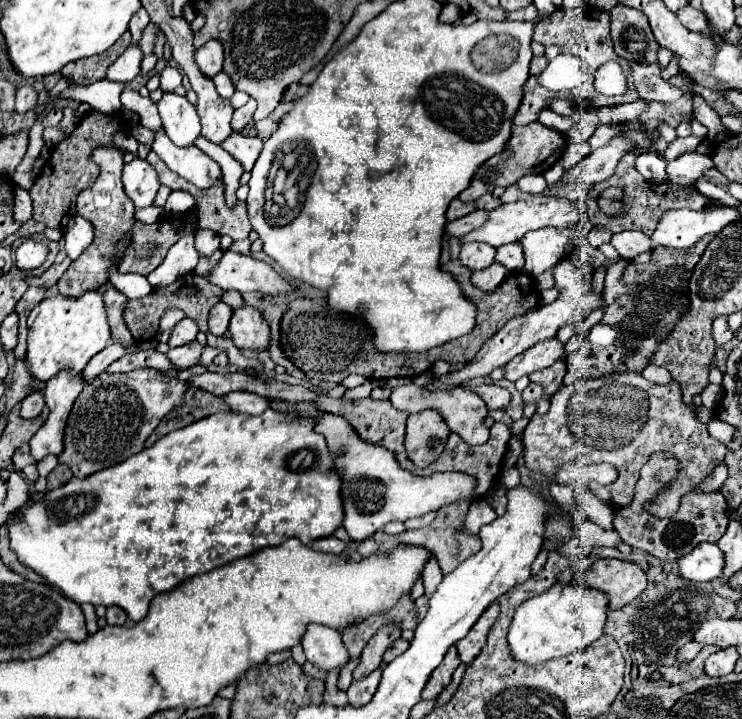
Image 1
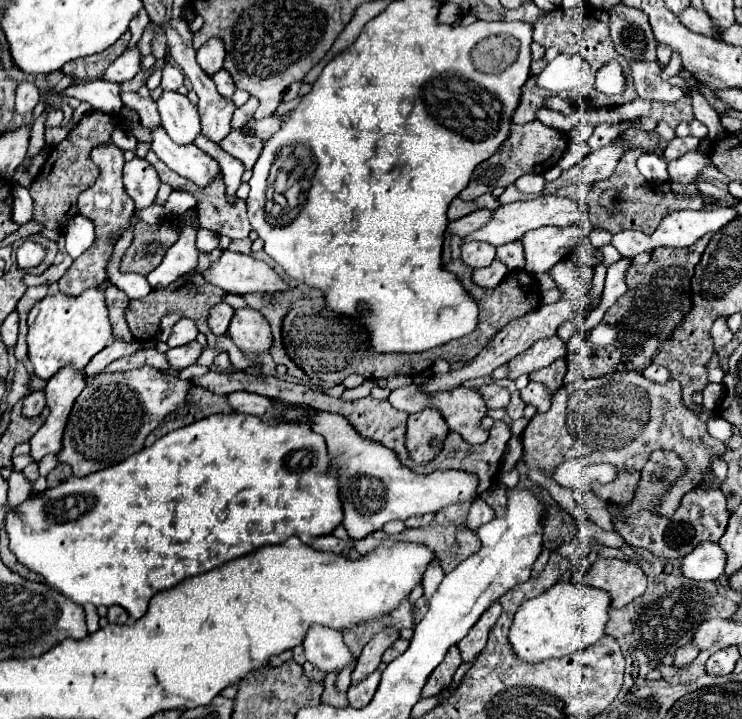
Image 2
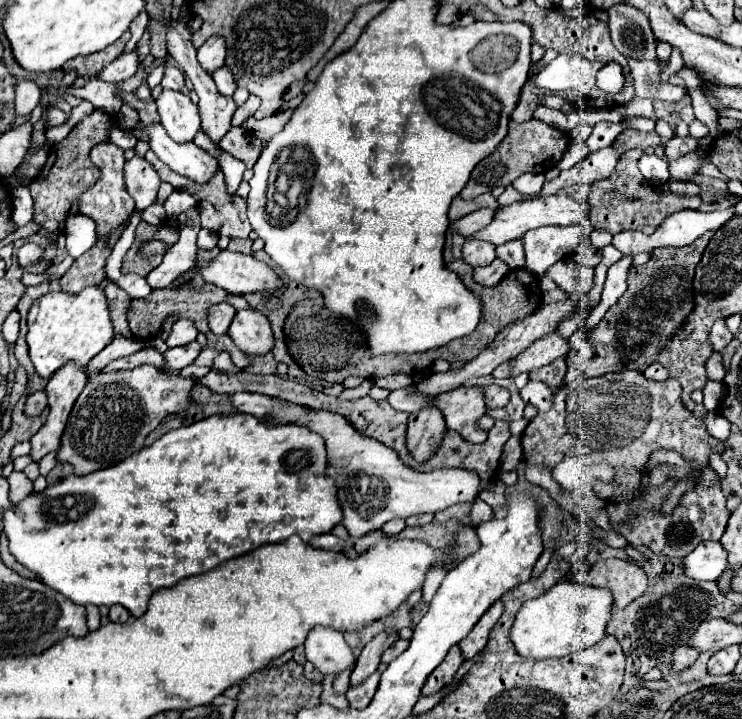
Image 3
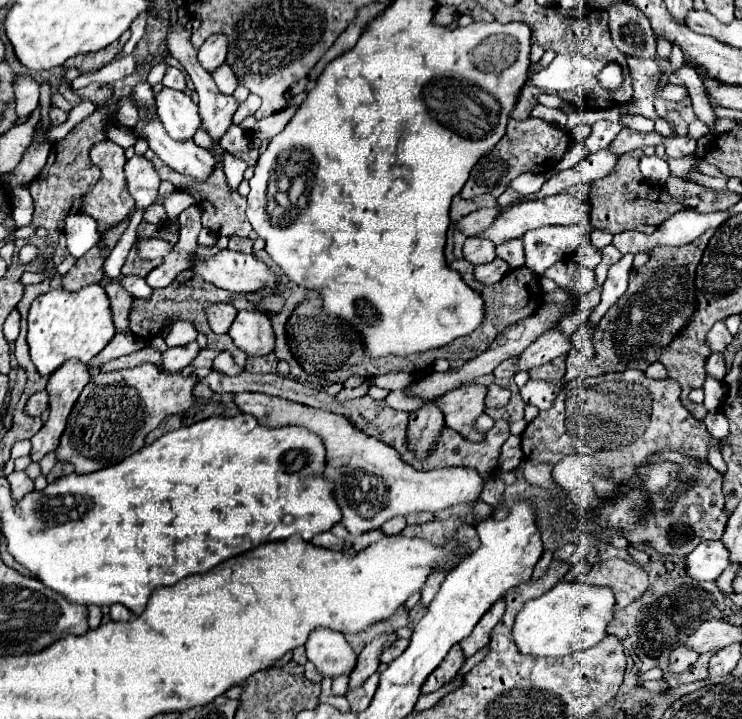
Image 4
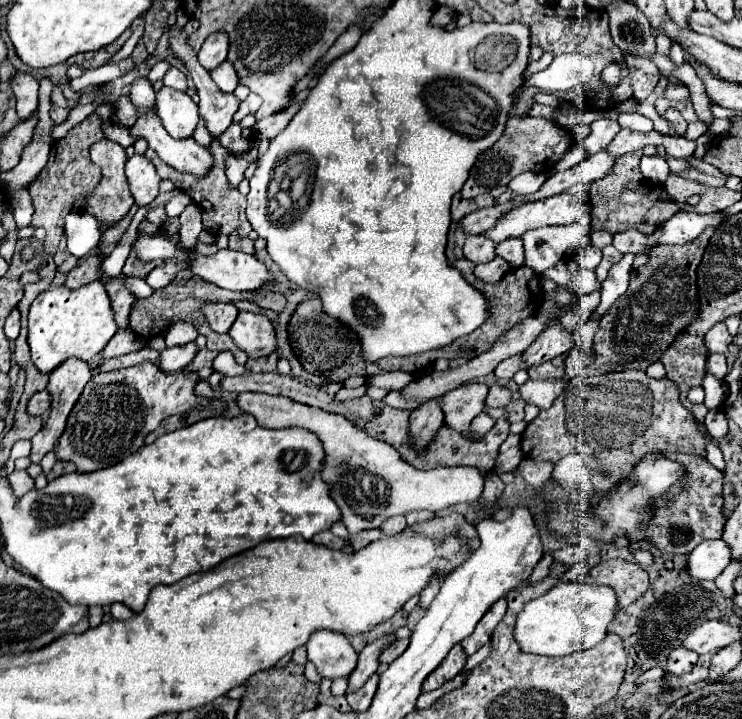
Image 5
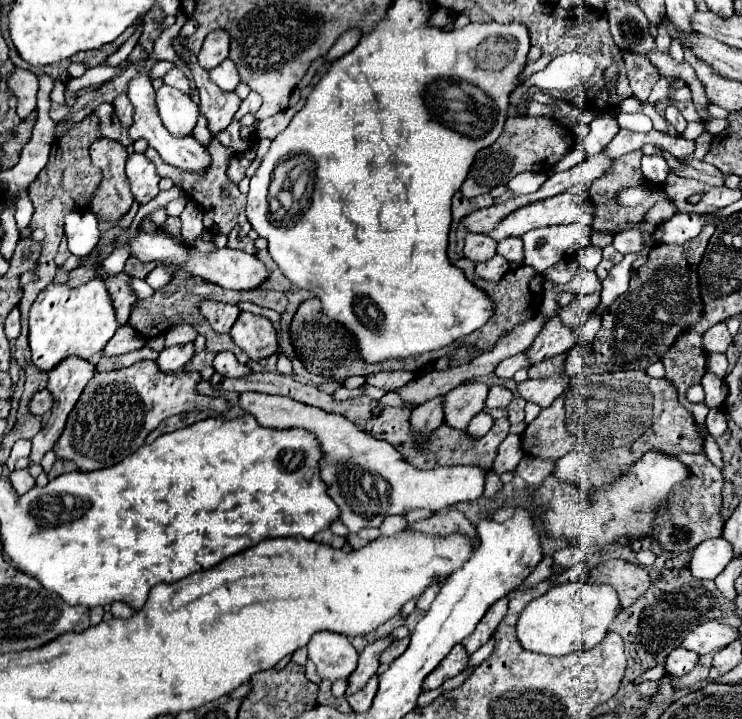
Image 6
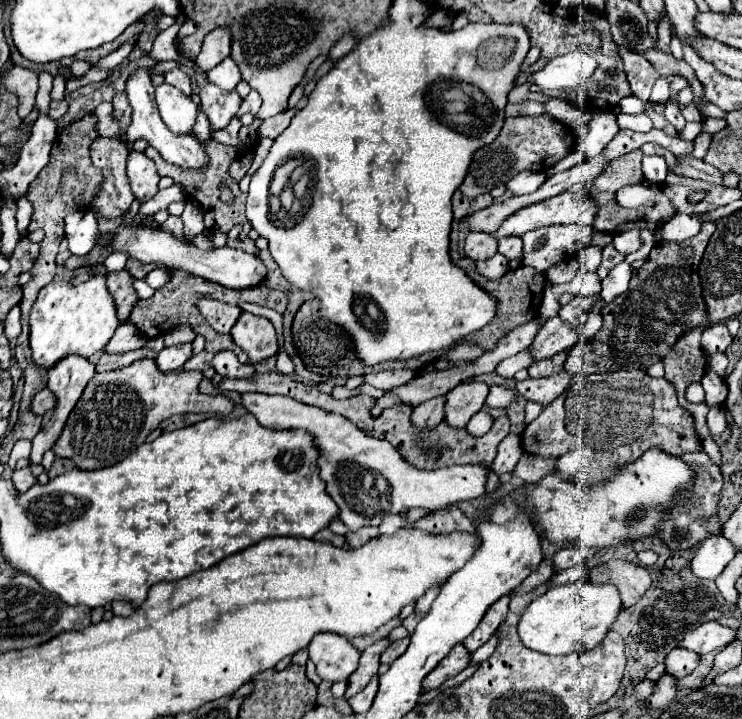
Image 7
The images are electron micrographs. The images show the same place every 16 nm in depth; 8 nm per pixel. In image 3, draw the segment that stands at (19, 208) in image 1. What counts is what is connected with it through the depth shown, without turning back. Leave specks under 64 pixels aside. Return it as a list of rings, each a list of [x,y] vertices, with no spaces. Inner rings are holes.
[[[20,185],[12,190],[12,207],[12,219],[18,227],[32,221],[34,205],[28,187]]]

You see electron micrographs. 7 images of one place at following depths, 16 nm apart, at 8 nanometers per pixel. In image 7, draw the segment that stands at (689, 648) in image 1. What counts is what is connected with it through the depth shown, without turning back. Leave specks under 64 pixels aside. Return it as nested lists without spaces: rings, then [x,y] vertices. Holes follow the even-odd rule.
[[[674,648],[668,656],[666,656],[666,672],[676,676],[676,678],[684,678],[686,674],[690,674],[696,666],[698,666],[698,654],[684,650],[684,648]]]

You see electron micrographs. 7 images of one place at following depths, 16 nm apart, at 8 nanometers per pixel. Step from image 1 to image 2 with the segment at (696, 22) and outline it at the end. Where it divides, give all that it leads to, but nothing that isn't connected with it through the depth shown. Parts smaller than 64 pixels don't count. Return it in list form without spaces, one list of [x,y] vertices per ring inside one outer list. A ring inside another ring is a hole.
[[[688,8],[686,12],[680,12],[680,22],[692,30],[692,32],[698,32],[698,34],[706,34],[706,36],[716,36],[716,26],[712,24],[712,18],[704,12],[704,10],[694,10],[694,8]]]

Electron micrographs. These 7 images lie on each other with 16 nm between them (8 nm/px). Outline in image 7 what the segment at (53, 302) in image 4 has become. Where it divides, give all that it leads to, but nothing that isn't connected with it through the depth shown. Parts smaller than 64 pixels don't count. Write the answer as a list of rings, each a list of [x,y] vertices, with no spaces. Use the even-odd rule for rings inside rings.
[[[96,274],[92,276],[92,280],[78,286],[70,286],[70,282],[52,282],[42,288],[30,312],[32,360],[44,370],[50,370],[70,354],[92,360],[104,350],[116,328],[116,306],[102,274]]]

